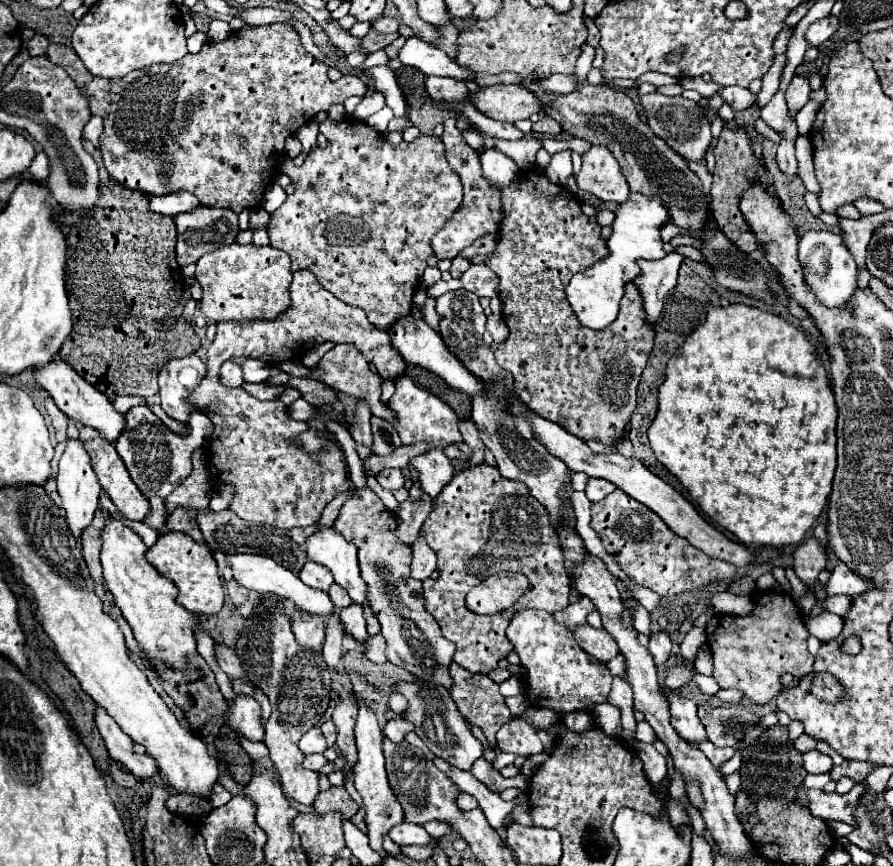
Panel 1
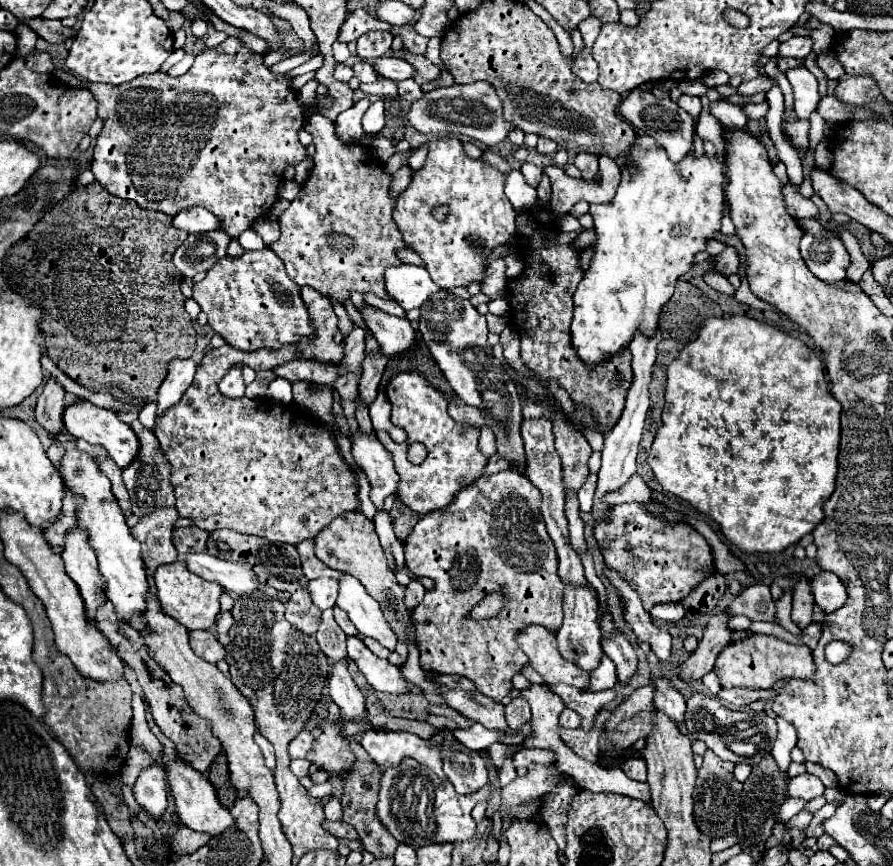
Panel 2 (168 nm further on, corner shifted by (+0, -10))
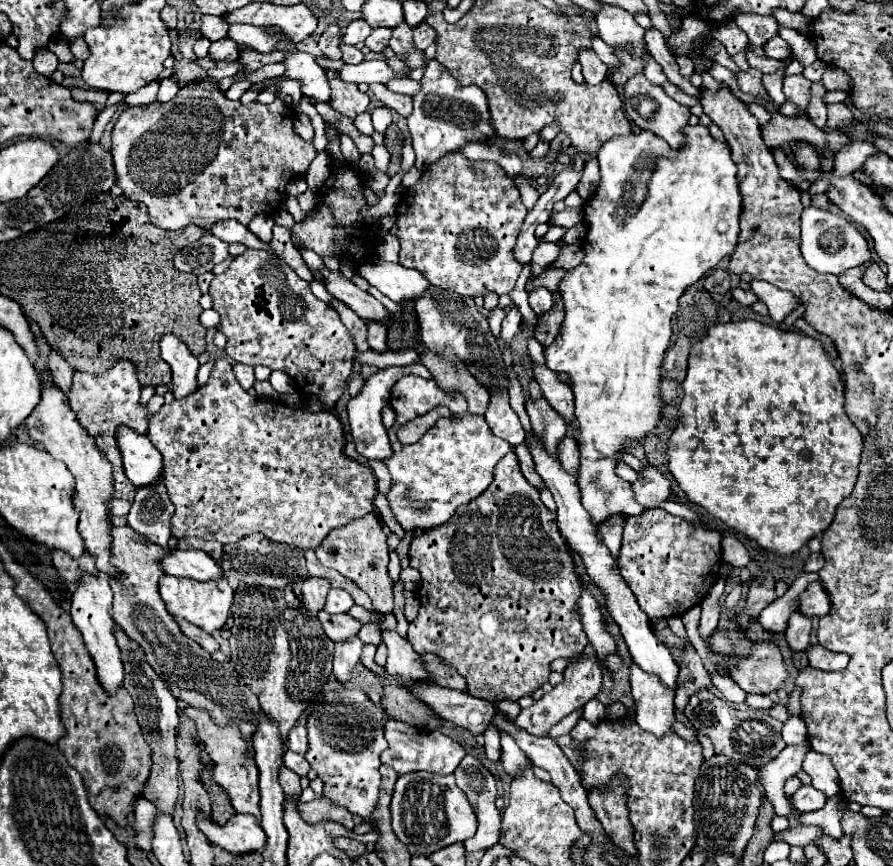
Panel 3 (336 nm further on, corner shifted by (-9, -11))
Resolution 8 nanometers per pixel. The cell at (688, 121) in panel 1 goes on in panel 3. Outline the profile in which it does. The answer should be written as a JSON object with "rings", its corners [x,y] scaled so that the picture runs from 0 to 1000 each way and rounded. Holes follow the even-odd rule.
{"rings":[[[711,85],[711,88],[707,88],[707,92],[702,92],[702,97],[698,99],[698,113],[700,113],[700,129],[707,141],[711,141],[720,150],[727,150],[727,152],[740,157],[745,164],[749,164],[751,171],[765,169],[767,157],[763,155],[763,148],[769,145],[769,139],[774,134],[772,125],[756,118],[751,111],[747,111],[742,106],[740,99],[729,97],[720,85]]]}

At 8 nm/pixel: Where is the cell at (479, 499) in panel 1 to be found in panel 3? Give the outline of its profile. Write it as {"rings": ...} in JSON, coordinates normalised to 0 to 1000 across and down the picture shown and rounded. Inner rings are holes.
{"rings":[[[574,517],[568,522],[568,527],[563,527],[559,531],[559,536],[554,540],[554,552],[539,573],[534,573],[530,580],[512,587],[512,591],[498,605],[485,610],[480,614],[467,617],[462,621],[460,633],[458,633],[458,644],[460,644],[460,656],[469,658],[469,663],[471,663],[471,677],[467,681],[467,693],[469,693],[471,700],[469,700],[467,714],[462,718],[458,718],[456,739],[460,741],[465,753],[469,753],[469,755],[485,753],[485,755],[494,758],[498,764],[503,764],[505,769],[510,769],[514,774],[514,778],[521,781],[527,804],[550,808],[550,811],[581,808],[586,804],[595,804],[601,794],[606,794],[615,785],[617,764],[622,760],[642,760],[642,758],[651,755],[655,751],[655,746],[660,744],[660,739],[653,730],[653,718],[648,716],[648,702],[644,702],[644,693],[648,693],[651,672],[644,663],[639,637],[637,637],[633,621],[628,619],[628,614],[622,605],[622,594],[617,594],[610,587],[610,582],[604,575],[604,568],[583,547],[583,540],[581,540],[581,533],[579,533]]]}

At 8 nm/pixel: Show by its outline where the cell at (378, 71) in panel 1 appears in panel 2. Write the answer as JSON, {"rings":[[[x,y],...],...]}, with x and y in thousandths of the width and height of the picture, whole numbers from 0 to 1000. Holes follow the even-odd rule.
{"rings":[[[410,70],[399,73],[394,80],[396,80],[396,87],[403,91],[403,96],[419,96],[419,94],[423,94],[423,87],[419,87],[419,77],[414,73],[410,73]]]}

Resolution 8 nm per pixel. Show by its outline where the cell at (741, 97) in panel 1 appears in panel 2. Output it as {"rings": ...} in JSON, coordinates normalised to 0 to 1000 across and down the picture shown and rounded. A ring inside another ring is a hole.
{"rings":[[[835,119],[835,121],[829,121],[831,128],[835,128],[835,135],[838,137],[851,137],[858,133],[860,128],[860,119],[851,119],[851,121],[844,121],[844,119]]]}

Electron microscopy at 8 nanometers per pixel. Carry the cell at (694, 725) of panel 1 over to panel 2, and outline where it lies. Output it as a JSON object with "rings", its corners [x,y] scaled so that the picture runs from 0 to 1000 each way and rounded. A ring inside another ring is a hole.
{"rings":[[[737,784],[730,791],[735,793],[735,805],[732,805],[735,819],[746,823],[750,830],[755,830],[755,835],[759,835],[759,837],[766,835],[768,833],[768,809],[761,803],[761,798],[755,796],[744,784]]]}

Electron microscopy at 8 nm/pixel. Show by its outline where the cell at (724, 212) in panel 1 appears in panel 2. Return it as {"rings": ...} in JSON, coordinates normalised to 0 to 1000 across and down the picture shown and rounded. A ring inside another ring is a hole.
{"rings":[[[813,283],[813,288],[802,297],[802,313],[811,315],[813,320],[820,318],[820,315],[826,315],[826,290],[817,283]]]}

